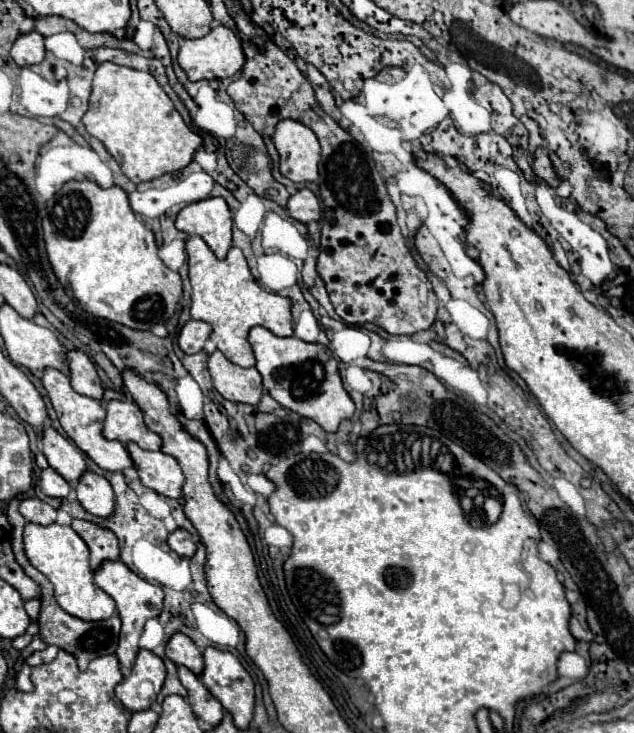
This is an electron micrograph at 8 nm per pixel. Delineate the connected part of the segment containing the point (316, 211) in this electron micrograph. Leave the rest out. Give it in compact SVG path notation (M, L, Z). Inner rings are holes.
M302 188L294 196L290 196L286 210L294 220L298 220L302 224L308 224L312 220L320 220L320 214L322 214L318 198L308 188Z

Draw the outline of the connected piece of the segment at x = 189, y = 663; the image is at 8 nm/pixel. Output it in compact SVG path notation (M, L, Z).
M182 632L172 634L172 638L166 644L166 656L178 664L178 666L186 666L190 668L194 674L200 676L204 662L202 662L202 654L198 650L198 646L192 642L192 638L188 638Z

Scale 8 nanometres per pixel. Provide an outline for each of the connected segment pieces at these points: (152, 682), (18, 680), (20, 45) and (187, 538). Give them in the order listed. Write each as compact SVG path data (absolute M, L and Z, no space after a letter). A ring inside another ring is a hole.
M142 648L130 674L116 686L116 698L130 710L146 710L156 700L166 680L166 666L160 656Z
M23 666L20 672L17 673L15 678L16 690L20 690L20 692L32 692L34 687L31 682L31 679L28 676L31 675L31 667Z
M28 32L18 36L18 40L12 44L10 56L18 66L32 66L40 64L44 60L46 48L44 48L44 36L38 32Z
M182 528L170 532L170 536L168 536L168 546L170 546L178 556L188 556L188 558L190 558L190 556L196 552L196 544L192 542L190 532L186 532L186 530L182 530Z

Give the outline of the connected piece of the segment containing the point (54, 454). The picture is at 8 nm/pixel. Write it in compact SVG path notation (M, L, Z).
M44 426L42 430L42 452L50 468L60 472L68 482L78 480L80 474L86 470L82 452L52 426Z

